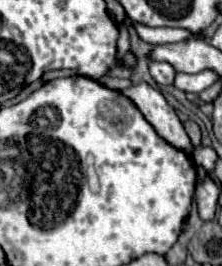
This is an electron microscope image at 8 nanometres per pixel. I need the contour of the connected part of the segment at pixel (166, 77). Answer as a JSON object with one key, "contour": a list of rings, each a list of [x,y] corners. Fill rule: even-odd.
{"contour":[[[151,61],[151,63],[149,63],[149,71],[151,71],[151,77],[153,77],[159,85],[171,85],[171,83],[173,83],[175,69],[173,69],[169,63]]]}

